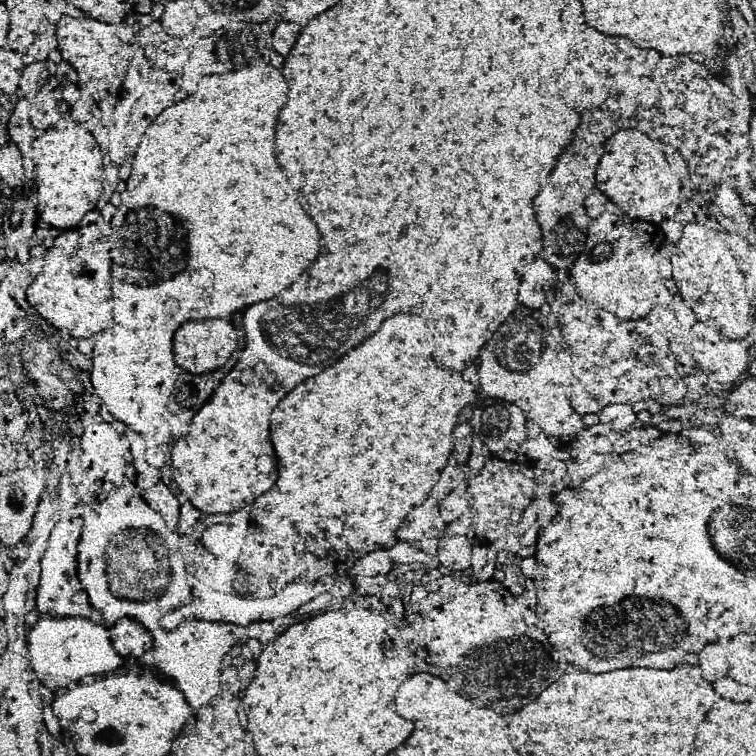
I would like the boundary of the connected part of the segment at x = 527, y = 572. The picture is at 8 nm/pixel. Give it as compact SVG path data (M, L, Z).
M535 557L522 559L519 563L519 566L524 575L529 579L535 579L535 576L537 576L537 572L539 572L539 567L537 566Z

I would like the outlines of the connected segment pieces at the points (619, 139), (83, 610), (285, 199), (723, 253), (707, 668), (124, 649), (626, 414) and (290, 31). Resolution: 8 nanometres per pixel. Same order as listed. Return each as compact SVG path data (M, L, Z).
M619 128L611 136L597 170L597 180L613 202L629 216L663 222L673 218L679 210L681 184L675 172L669 168L661 146L637 128Z
M69 508L55 522L55 528L53 528L51 538L49 538L49 546L47 546L43 562L41 562L43 572L41 572L41 584L39 584L37 594L35 594L35 606L47 618L81 616L81 618L87 618L87 620L99 624L99 626L105 626L105 618L91 608L89 600L77 598L81 594L81 584L79 584L77 570L75 570L75 556L77 556L77 544L79 544L81 528L83 528L83 520L81 520L79 508Z
M247 66L237 68L235 72L205 76L199 82L199 90L189 96L183 102L177 102L171 108L165 108L161 116L149 126L141 146L137 162L133 164L129 188L121 194L123 204L119 208L119 214L111 220L111 234L113 234L113 246L111 246L111 292L113 292L113 312L115 322L109 330L99 332L93 346L93 360L91 360L91 386L95 394L105 404L111 418L117 418L125 422L131 430L139 434L151 434L159 420L165 416L165 406L169 402L169 392L173 388L173 340L175 330L191 318L211 318L217 316L226 319L232 312L241 311L255 304L257 300L267 300L273 296L279 296L285 292L321 254L321 232L317 230L315 220L301 208L299 194L295 192L291 178L283 172L275 158L275 120L283 106L287 104L289 88L285 84L285 78L269 68L269 66Z
M689 224L683 230L683 238L675 246L671 270L683 300L695 314L695 324L709 324L729 340L743 340L749 334L751 306L743 288L743 276L727 244L717 232L703 224Z
M713 642L707 644L701 652L699 652L699 664L703 670L703 678L705 680L715 680L721 678L729 672L729 662L727 662L727 646L721 642Z
M121 620L111 628L111 644L119 656L141 656L151 648L151 634L133 620Z
M611 404L603 408L599 422L609 430L627 430L635 422L635 414L625 404Z
M281 22L273 34L273 46L281 56L287 56L301 34L301 26L295 22Z

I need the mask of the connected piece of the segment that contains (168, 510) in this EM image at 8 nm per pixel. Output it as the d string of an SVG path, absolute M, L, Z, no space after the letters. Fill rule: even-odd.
M155 486L151 492L143 492L145 502L163 516L165 524L169 530L177 530L177 520L179 520L179 500L177 496L165 488L165 486Z

